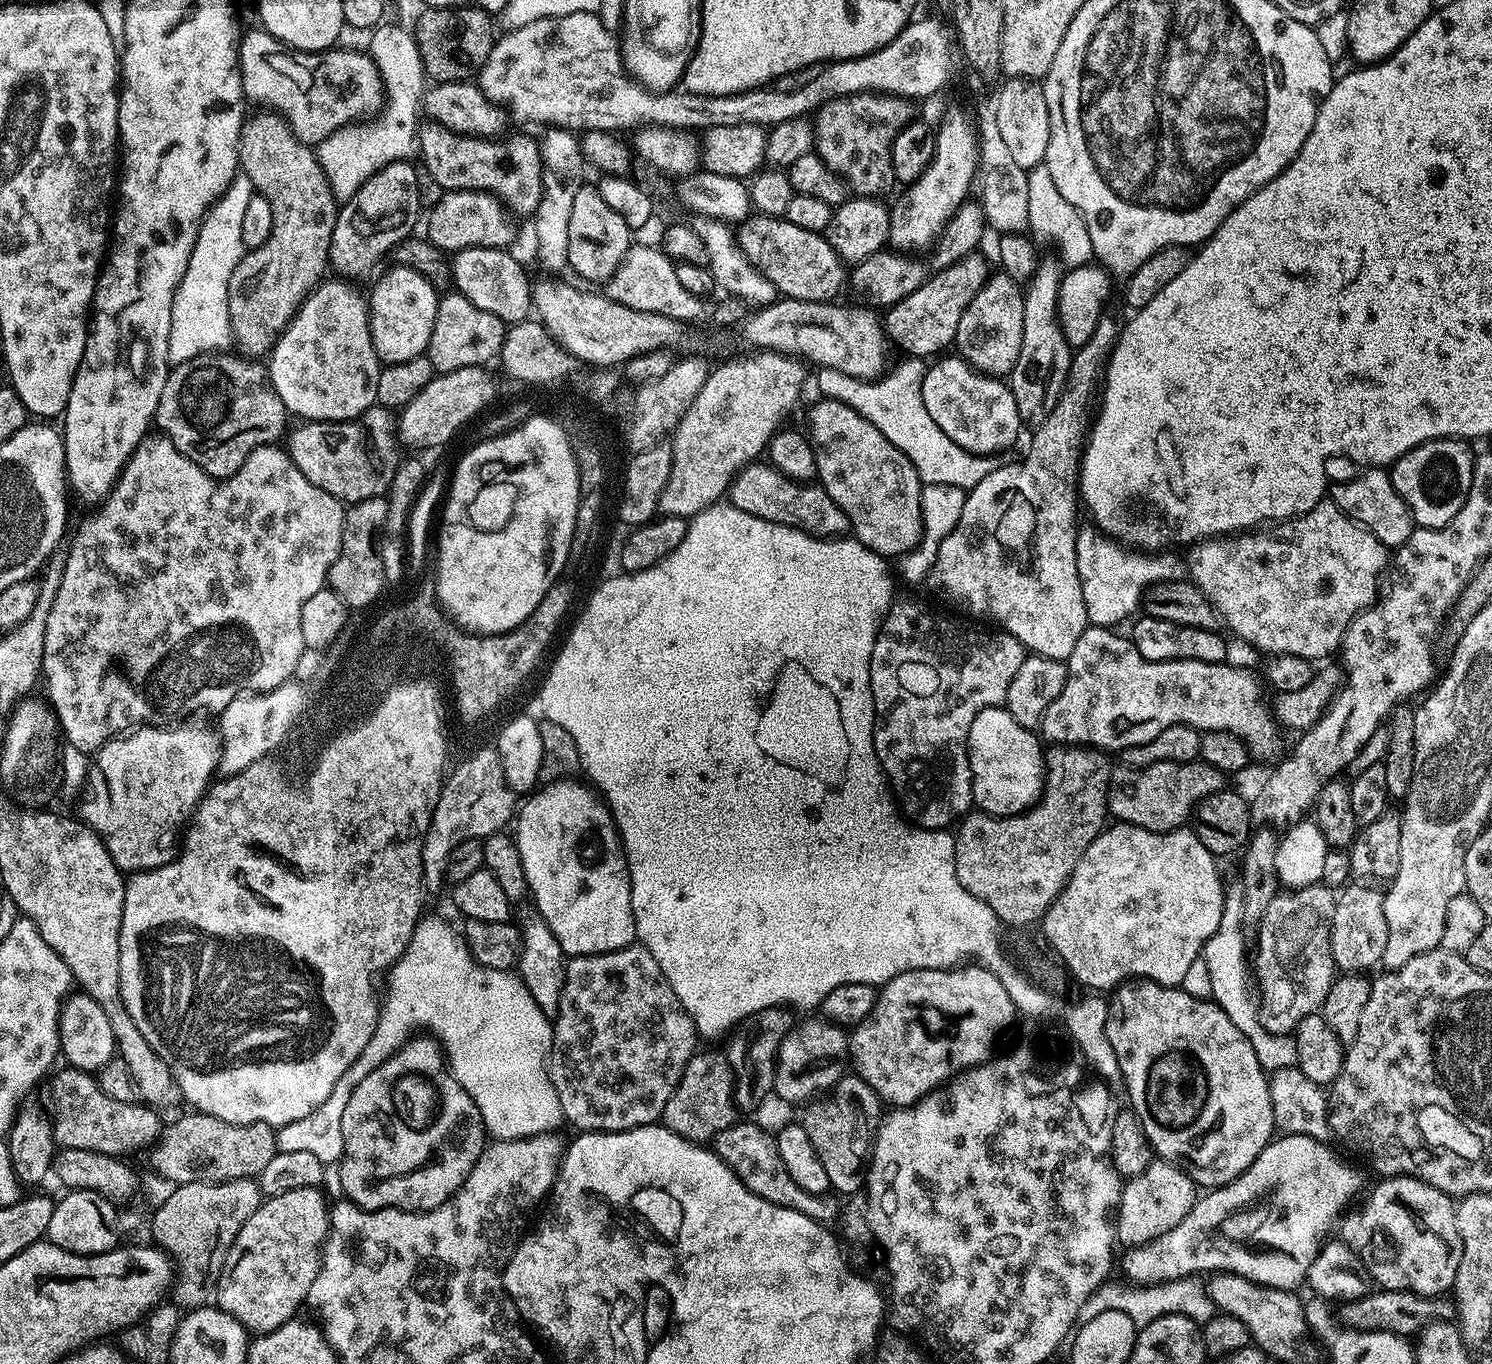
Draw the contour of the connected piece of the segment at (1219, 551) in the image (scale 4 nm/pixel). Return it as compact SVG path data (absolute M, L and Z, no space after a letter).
M1321 502L1308 512L1307 515L1299 517L1287 525L1288 537L1285 540L1271 540L1268 536L1256 536L1253 540L1240 540L1244 538L1224 538L1219 542L1208 542L1203 546L1196 546L1191 549L1192 552L1192 568L1190 564L1190 580L1197 588L1203 592L1204 597L1216 607L1216 611L1220 613L1221 621L1225 625L1232 627L1232 632L1236 636L1241 636L1248 644L1253 644L1256 648L1261 648L1264 654L1294 654L1301 656L1313 662L1320 662L1323 656L1328 656L1339 649L1340 644L1344 640L1346 630L1350 626L1350 622L1360 612L1363 612L1378 595L1378 581L1381 579L1382 573L1387 569L1390 563L1389 549L1385 548L1382 542L1378 542L1378 538L1374 538L1374 534L1370 534L1360 524L1348 517L1337 504L1331 502Z

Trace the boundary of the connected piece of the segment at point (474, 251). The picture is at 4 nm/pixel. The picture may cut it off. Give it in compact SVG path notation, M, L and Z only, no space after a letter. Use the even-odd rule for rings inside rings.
M463 248L452 260L452 280L455 291L461 292L478 310L490 310L505 325L516 326L531 307L530 280L520 264L503 248Z

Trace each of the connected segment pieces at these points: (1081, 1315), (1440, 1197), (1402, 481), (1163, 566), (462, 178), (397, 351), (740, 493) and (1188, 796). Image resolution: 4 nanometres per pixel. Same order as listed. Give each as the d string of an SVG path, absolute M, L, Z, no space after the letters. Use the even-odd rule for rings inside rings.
M1185 1278L1182 1280L1168 1280L1165 1284L1149 1284L1147 1286L1127 1286L1118 1288L1113 1282L1106 1282L1078 1310L1076 1324L1082 1325L1093 1321L1098 1314L1106 1311L1122 1311L1127 1317L1132 1318L1137 1329L1145 1328L1154 1318L1162 1318L1170 1314L1185 1316L1197 1322L1209 1320L1214 1314L1212 1300L1209 1298L1203 1283L1196 1278Z
M1389 1176L1377 1179L1377 1184L1373 1186L1372 1193L1364 1200L1364 1205L1357 1212L1352 1212L1340 1224L1339 1239L1352 1247L1353 1252L1363 1264L1365 1273L1377 1280L1381 1289L1393 1288L1395 1292L1417 1292L1419 1296L1439 1297L1441 1294L1453 1287L1458 1274L1458 1262L1462 1262L1462 1238L1458 1234L1458 1222L1456 1221L1456 1204L1453 1197L1448 1196L1442 1190L1430 1186L1427 1180L1417 1180L1414 1176Z
M1431 440L1402 454L1391 465L1390 475L1394 490L1406 502L1413 521L1422 528L1444 528L1462 510L1472 488L1474 452L1462 440Z
M1092 532L1076 537L1076 561L1089 625L1117 626L1139 606L1140 599L1142 604L1144 591L1151 584L1156 584L1159 580L1172 582L1183 577L1180 576L1183 572L1185 575L1185 565L1183 568L1178 561L1167 560L1167 555L1131 554L1112 542L1096 544L1097 533Z
M428 120L421 123L418 128L418 156L424 159L423 171L425 173L428 171L433 182L441 184L441 189L457 192L491 192L500 199L500 203L509 213L517 217L518 215L531 217L540 201L540 149L533 141L531 144L528 140L500 143L504 142L485 142L474 136L460 136L454 130L439 124L437 120Z
M392 266L370 292L372 341L384 364L406 362L425 355L440 306L440 296L431 279L407 266Z
M767 462L749 463L736 473L730 485L730 502L738 510L746 510L746 514L797 528L809 536L840 538L849 531L846 514L842 514L838 502L834 502L834 498L830 498L819 483L792 480Z
M1197 758L1189 764L1154 762L1145 768L1116 766L1108 777L1108 810L1119 823L1133 824L1151 832L1175 832L1185 827L1196 804L1225 787L1225 773Z

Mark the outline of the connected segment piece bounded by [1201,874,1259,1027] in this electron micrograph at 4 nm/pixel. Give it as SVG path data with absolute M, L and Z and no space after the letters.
M1238 874L1227 877L1221 921L1218 930L1209 938L1201 952L1201 959L1206 964L1210 977L1211 999L1223 1010L1234 1026L1240 1027L1248 1018L1259 1013L1258 1000L1254 991L1252 972L1246 964L1246 927L1245 890Z

